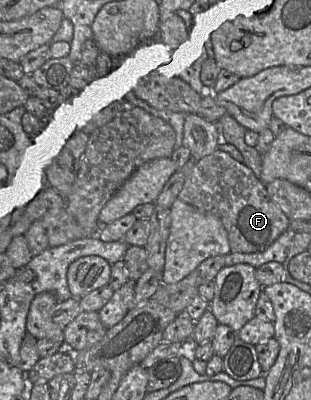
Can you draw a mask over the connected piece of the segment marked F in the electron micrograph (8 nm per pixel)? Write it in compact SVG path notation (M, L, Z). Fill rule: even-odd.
M219 145L210 155L201 158L191 156L183 167L183 174L184 182L177 197L220 219L232 253L264 251L289 228L290 220L271 200L265 184L244 163L221 150Z

